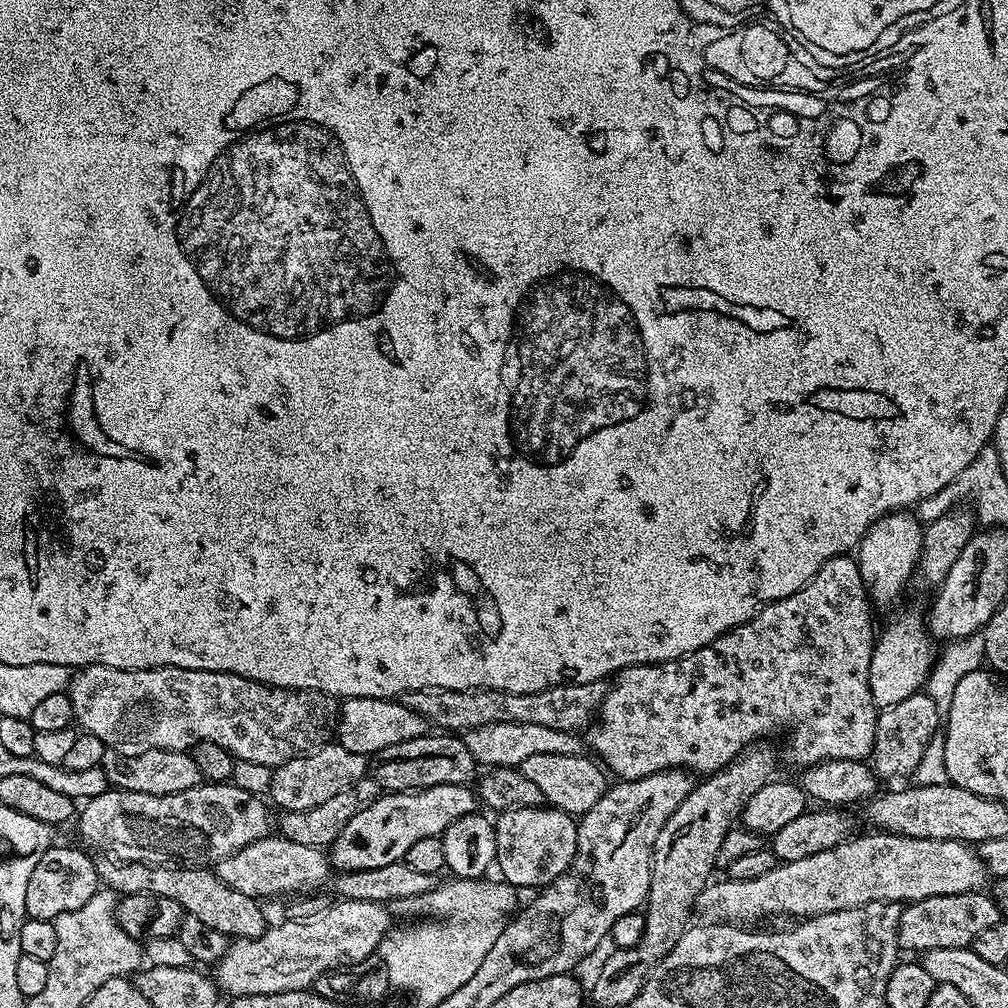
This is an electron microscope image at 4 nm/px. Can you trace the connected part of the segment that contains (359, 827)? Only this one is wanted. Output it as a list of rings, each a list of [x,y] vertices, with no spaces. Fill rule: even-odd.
[[[467,783],[430,786],[414,792],[389,792],[377,795],[375,800],[369,800],[360,807],[354,814],[354,818],[350,818],[350,822],[346,822],[346,826],[342,826],[340,833],[333,838],[330,845],[331,867],[340,872],[354,872],[390,866],[391,863],[403,861],[406,850],[410,850],[410,846],[414,846],[414,842],[418,842],[422,838],[443,836],[446,826],[450,826],[450,822],[477,811],[477,808],[478,797]]]

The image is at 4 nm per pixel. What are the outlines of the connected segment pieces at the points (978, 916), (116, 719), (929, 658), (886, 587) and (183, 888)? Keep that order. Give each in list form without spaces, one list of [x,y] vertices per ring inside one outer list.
[[[984,894],[963,896],[931,896],[914,900],[900,916],[900,944],[912,952],[923,954],[935,948],[962,948],[971,945],[972,939],[982,930],[1001,923],[1000,908]]]
[[[89,664],[71,677],[70,695],[75,723],[81,724],[85,733],[100,739],[105,746],[128,743],[138,744],[141,749],[183,752],[191,749],[194,742],[205,740],[222,746],[237,761],[261,764],[264,770],[329,743],[337,724],[337,697],[305,688],[272,688],[269,684],[259,684],[229,672],[185,668],[143,668],[127,672]]]
[[[904,612],[901,616],[894,617],[881,632],[879,629],[868,671],[870,694],[877,709],[891,710],[894,705],[902,703],[925,687],[934,663],[932,643],[934,640],[926,631],[925,617],[915,616],[912,612]]]
[[[908,510],[889,512],[870,525],[858,545],[858,563],[864,588],[877,605],[892,604],[903,594],[920,562],[921,539],[921,521]]]
[[[124,862],[119,865],[121,868],[112,868],[108,872],[108,880],[113,889],[119,890],[124,896],[151,896],[160,902],[173,900],[182,906],[182,910],[189,917],[192,916],[200,924],[221,932],[227,938],[251,938],[261,936],[266,927],[264,912],[259,908],[257,901],[251,896],[242,894],[226,882],[222,882],[215,873],[210,870],[203,870],[198,866],[169,866],[167,864],[146,864],[143,862]]]

